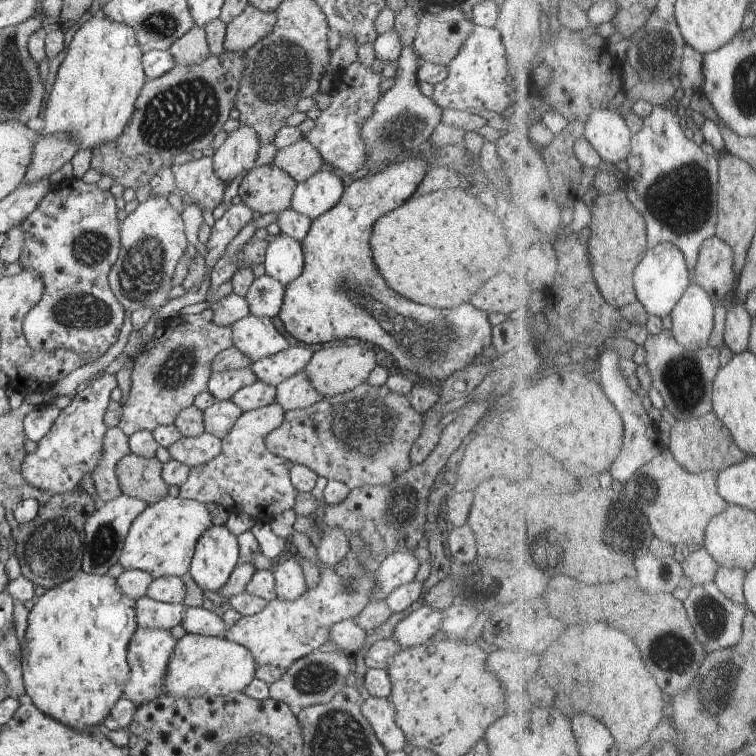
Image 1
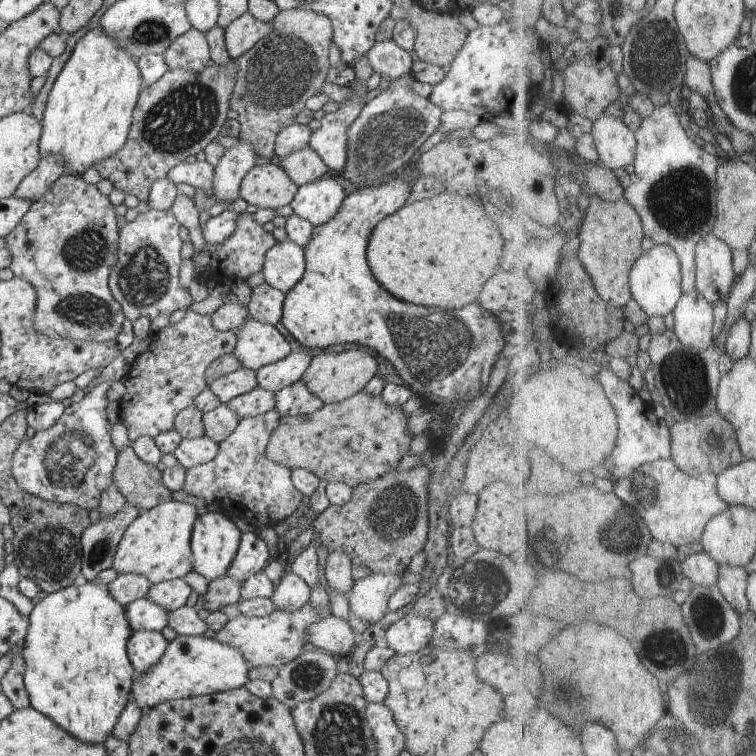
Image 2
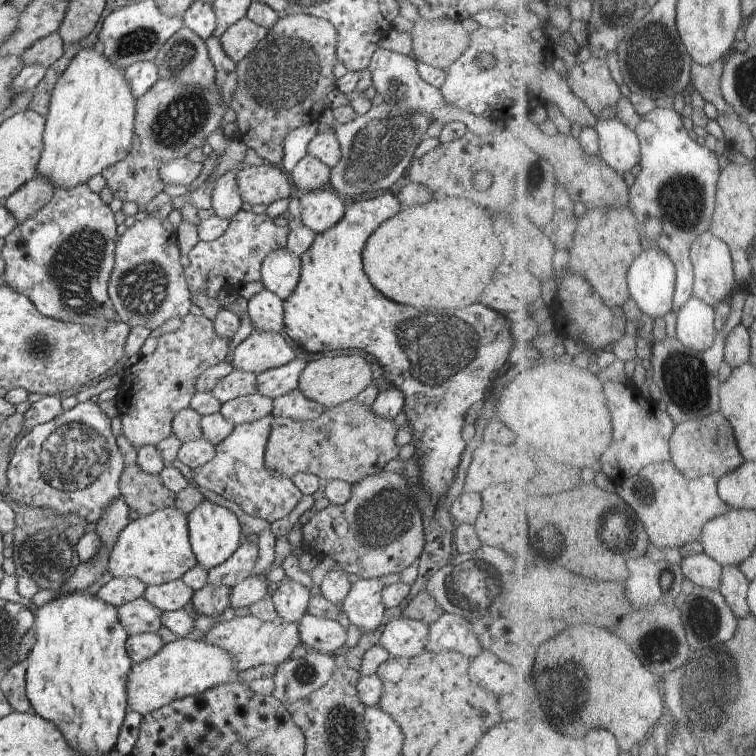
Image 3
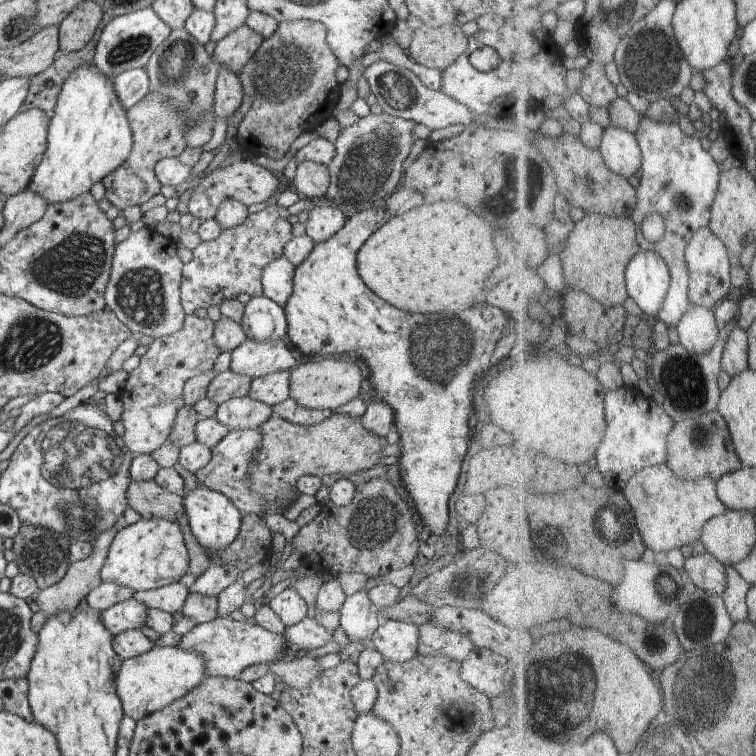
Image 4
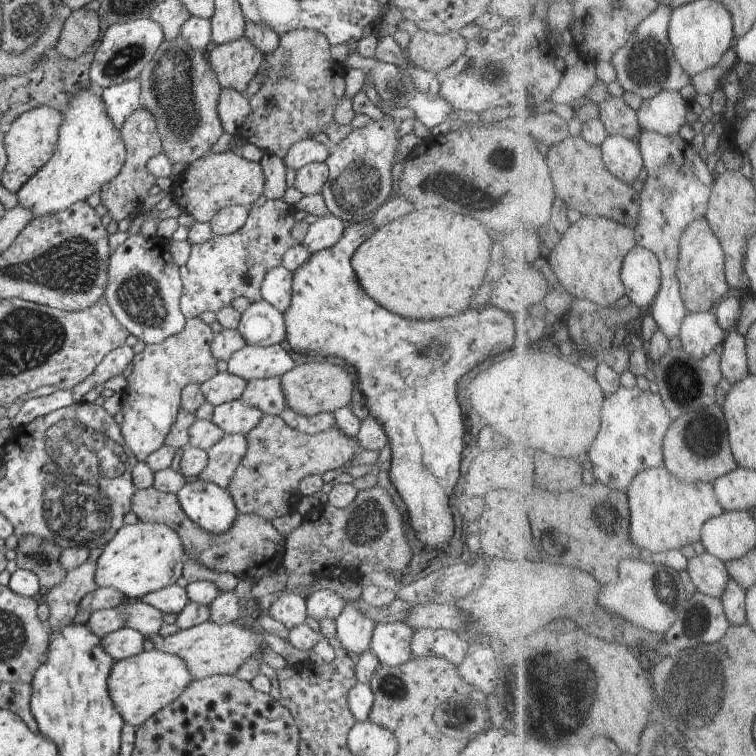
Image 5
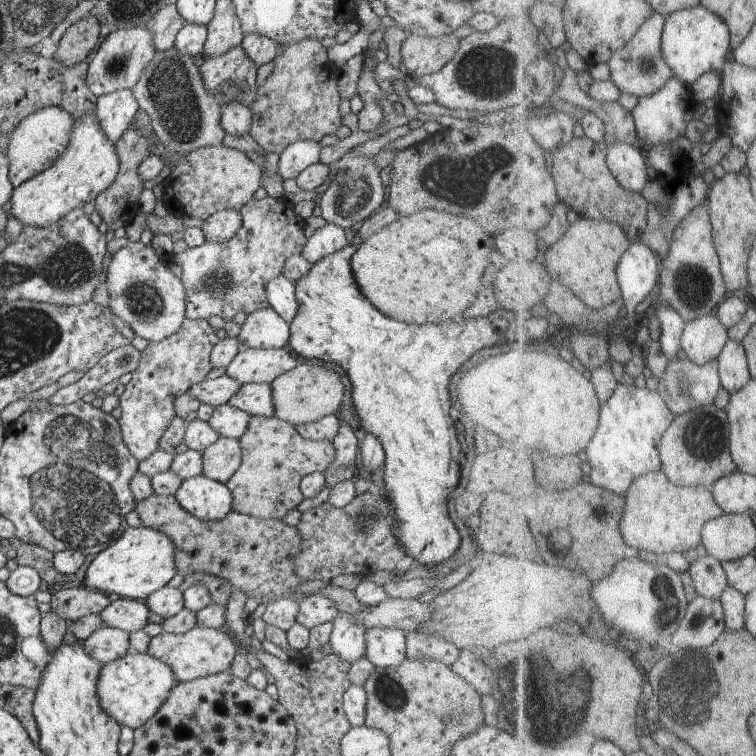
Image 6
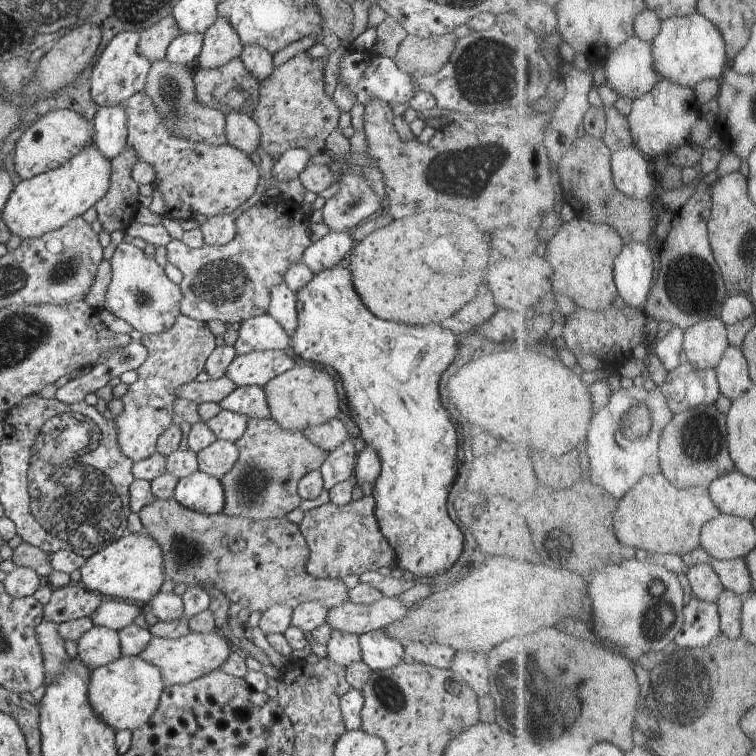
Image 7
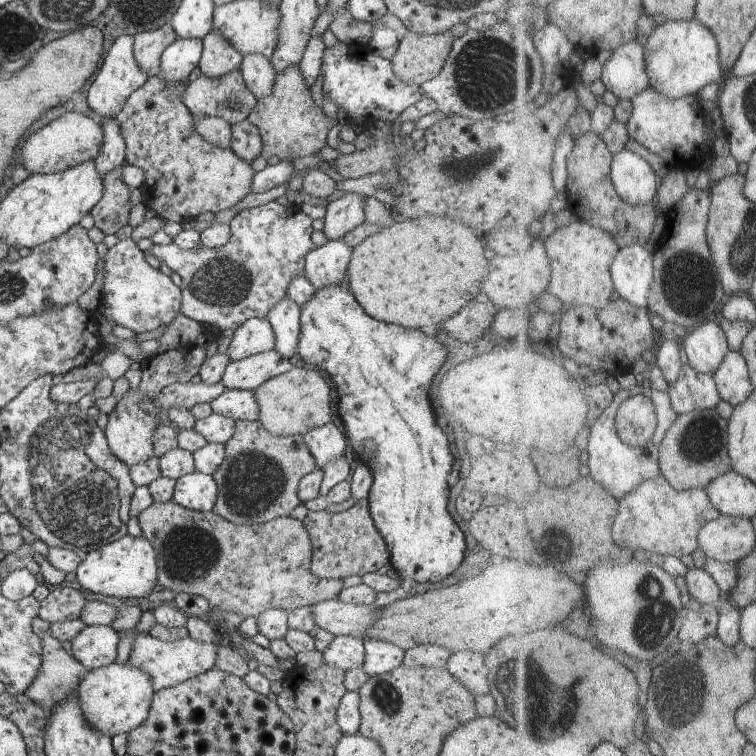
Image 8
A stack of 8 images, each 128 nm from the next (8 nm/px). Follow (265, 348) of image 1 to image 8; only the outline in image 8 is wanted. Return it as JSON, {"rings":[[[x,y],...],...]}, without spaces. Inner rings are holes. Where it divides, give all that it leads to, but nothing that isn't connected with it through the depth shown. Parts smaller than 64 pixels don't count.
{"rings":[[[272,349],[231,362],[221,381],[227,389],[255,391],[267,380],[288,372],[292,367],[289,358]]]}

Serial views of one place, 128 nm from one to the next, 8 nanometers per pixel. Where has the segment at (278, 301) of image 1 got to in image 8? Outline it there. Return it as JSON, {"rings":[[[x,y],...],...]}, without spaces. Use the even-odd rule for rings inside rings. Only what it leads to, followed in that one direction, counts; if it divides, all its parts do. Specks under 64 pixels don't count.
{"rings":[[[251,318],[234,331],[227,350],[231,362],[274,349],[276,336],[267,318]]]}

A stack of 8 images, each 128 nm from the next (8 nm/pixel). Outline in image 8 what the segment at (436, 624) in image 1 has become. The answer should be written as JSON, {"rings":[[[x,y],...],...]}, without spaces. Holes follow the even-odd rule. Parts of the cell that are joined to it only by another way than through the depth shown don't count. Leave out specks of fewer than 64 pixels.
{"rings":[[[363,640],[365,659],[363,669],[369,677],[392,672],[403,664],[403,651],[399,646],[383,640]]]}

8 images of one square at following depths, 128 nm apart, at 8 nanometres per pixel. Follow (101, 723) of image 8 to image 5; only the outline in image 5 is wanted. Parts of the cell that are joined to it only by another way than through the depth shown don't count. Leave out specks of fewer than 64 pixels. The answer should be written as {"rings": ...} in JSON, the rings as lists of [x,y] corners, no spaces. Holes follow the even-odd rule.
{"rings":[[[156,649],[144,650],[113,664],[108,676],[108,694],[122,720],[137,728],[167,704],[172,704],[192,679],[182,658]]]}

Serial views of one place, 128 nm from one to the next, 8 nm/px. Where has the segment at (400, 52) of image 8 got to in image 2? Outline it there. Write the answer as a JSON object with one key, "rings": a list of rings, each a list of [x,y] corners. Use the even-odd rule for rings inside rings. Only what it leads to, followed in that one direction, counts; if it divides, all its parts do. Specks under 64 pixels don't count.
{"rings":[[[416,3],[408,12],[408,19],[410,25],[416,31],[416,40],[413,48],[414,57],[447,70],[462,46],[464,46],[469,33],[464,24],[460,23],[459,15],[456,13],[440,14],[430,10],[426,11]]]}

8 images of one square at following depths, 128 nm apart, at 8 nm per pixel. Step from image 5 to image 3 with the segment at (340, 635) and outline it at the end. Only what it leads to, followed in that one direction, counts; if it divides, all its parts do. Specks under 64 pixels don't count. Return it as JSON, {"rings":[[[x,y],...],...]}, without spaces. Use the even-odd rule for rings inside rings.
{"rings":[[[359,579],[343,602],[342,610],[351,623],[364,631],[373,631],[382,622],[385,606],[382,604],[383,586],[379,580]]]}

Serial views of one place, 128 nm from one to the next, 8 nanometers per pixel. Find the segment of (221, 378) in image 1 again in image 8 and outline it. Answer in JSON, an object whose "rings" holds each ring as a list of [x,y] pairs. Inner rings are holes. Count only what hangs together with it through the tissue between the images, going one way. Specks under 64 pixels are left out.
{"rings":[[[191,381],[174,383],[161,390],[155,399],[155,406],[167,411],[173,406],[191,409],[196,403],[211,403],[226,389],[222,381],[214,386],[202,381],[196,384]]]}

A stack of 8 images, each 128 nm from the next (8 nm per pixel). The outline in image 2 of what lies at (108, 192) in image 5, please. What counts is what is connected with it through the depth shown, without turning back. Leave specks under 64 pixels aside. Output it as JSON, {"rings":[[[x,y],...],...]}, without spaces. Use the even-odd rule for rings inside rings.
{"rings":[[[234,60],[226,66],[211,65],[195,75],[194,72],[186,72],[186,70],[168,70],[164,76],[143,89],[136,101],[134,112],[132,113],[132,126],[128,133],[128,142],[124,144],[124,148],[119,154],[114,154],[108,160],[96,162],[94,168],[103,179],[110,180],[113,186],[122,190],[124,194],[134,194],[138,200],[148,201],[149,192],[156,180],[164,180],[167,178],[168,171],[185,161],[188,156],[198,154],[204,150],[212,140],[214,140],[224,122],[226,122],[226,114],[230,109],[230,98],[235,84],[237,82],[236,63]]]}

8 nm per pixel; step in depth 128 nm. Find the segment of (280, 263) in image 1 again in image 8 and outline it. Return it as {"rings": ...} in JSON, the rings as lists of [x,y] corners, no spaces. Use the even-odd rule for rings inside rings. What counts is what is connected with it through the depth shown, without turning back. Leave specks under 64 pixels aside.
{"rings":[[[286,295],[268,312],[267,319],[276,336],[276,352],[284,358],[294,356],[301,331],[301,306]]]}

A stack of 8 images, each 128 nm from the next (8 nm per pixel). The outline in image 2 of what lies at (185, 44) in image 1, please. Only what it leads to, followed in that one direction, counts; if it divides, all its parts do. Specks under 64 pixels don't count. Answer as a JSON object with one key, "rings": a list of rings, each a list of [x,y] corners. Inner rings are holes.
{"rings":[[[195,28],[178,36],[162,56],[169,70],[186,70],[195,75],[204,72],[212,63],[205,34]]]}

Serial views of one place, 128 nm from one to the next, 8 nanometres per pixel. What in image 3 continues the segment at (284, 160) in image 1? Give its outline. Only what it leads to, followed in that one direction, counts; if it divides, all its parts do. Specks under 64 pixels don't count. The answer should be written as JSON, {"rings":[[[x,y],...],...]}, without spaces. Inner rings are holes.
{"rings":[[[307,154],[294,166],[290,178],[298,188],[310,192],[329,186],[330,170],[321,160]]]}

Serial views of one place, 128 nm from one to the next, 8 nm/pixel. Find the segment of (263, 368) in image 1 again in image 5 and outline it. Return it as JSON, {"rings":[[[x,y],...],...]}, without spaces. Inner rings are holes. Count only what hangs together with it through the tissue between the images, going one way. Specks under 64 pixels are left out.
{"rings":[[[280,377],[249,380],[239,399],[248,408],[256,408],[263,415],[279,416],[286,408]]]}

